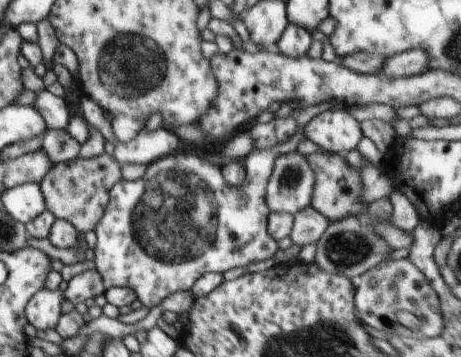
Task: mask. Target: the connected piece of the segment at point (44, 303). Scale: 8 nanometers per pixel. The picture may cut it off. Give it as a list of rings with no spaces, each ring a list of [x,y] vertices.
[[[45,287],[39,290],[26,305],[26,318],[28,323],[37,329],[56,329],[61,313],[61,305],[66,300],[64,293],[57,289],[47,290]]]

